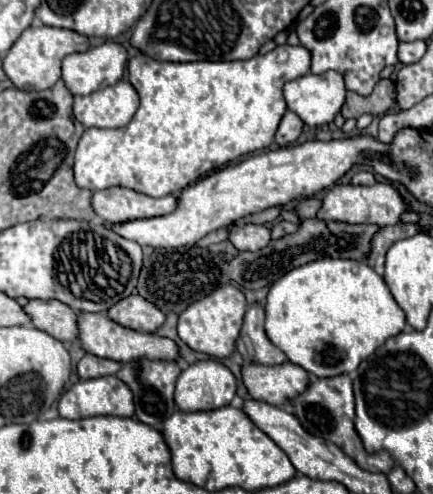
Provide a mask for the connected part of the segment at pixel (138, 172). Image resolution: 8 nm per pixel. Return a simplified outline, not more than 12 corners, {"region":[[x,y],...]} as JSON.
{"region":[[299,46],[129,60],[141,104],[87,128],[79,188],[147,196],[263,150]]}

